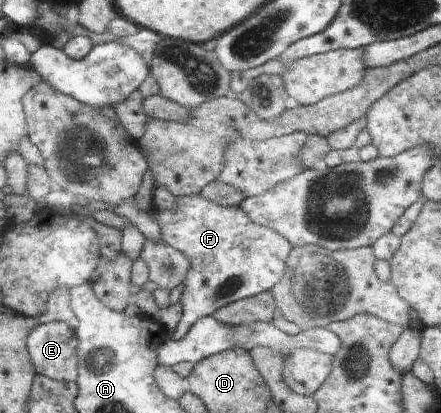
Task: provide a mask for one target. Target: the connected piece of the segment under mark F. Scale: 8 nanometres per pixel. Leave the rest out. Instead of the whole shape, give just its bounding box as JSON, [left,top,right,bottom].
[152,196,292,339]

